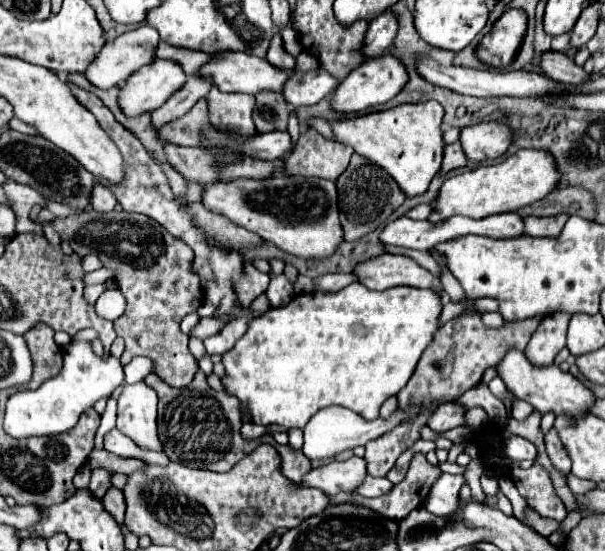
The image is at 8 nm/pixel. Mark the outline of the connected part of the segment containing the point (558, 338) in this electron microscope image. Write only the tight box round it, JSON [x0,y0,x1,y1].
[525,313,569,367]

